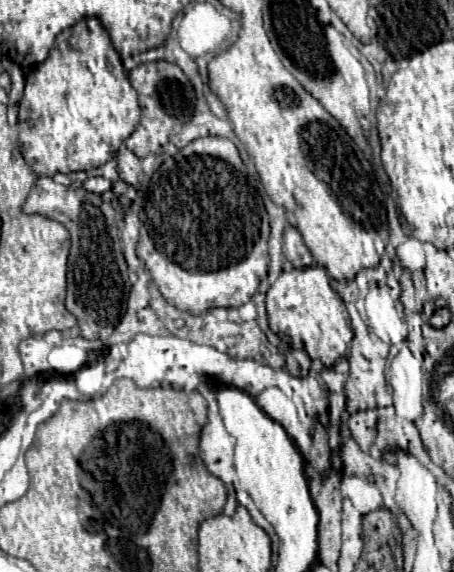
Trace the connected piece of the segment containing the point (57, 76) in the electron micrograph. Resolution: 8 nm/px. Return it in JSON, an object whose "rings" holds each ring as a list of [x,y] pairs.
{"rings":[[[84,18],[64,30],[48,58],[26,76],[16,132],[26,164],[36,174],[54,176],[56,170],[68,174],[106,164],[134,132],[138,118],[134,88],[108,32],[96,18]]]}

